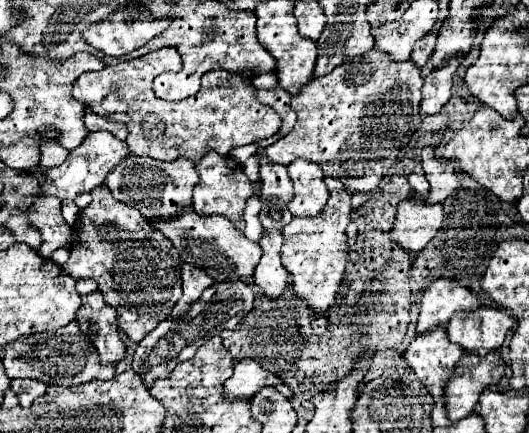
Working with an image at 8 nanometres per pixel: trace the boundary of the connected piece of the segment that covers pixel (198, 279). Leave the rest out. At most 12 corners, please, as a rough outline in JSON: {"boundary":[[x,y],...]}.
{"boundary":[[183,264],[183,296],[169,318],[185,314],[215,282],[205,270]]}

